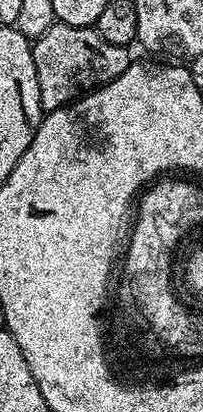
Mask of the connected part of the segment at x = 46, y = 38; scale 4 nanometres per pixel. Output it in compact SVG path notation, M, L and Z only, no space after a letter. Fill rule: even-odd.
M55 23L33 42L35 79L39 79L39 103L45 113L94 93L107 83L119 79L131 64L130 50L123 45L107 43L93 27L71 27Z

